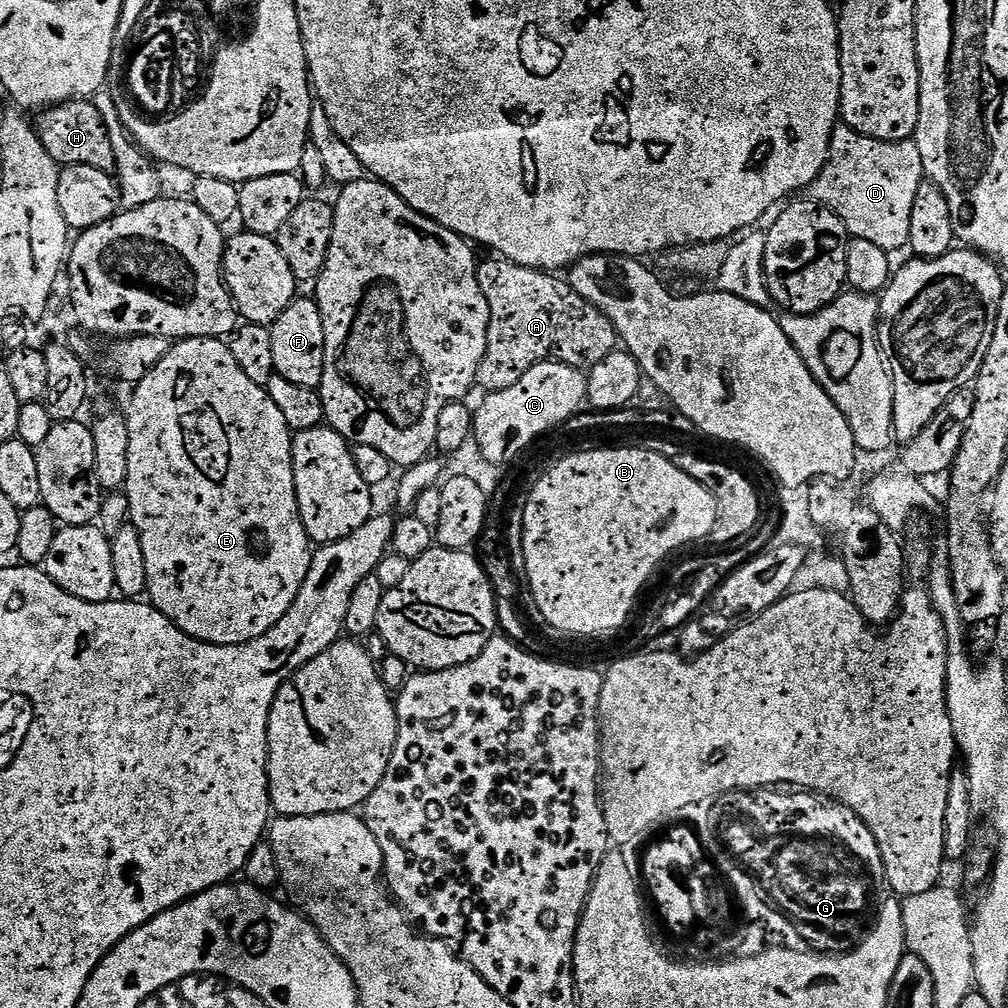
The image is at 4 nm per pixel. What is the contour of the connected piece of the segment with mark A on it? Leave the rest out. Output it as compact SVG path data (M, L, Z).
M503 258L491 259L485 264L483 261L476 269L480 289L488 304L492 305L488 350L477 376L479 387L484 387L485 393L501 392L514 386L520 381L522 373L546 360L555 360L572 368L590 370L595 364L605 360L610 353L617 351L616 327L612 325L610 318L602 309L596 308L590 302L586 302L586 298L579 296L568 285L567 279L550 272L541 272L539 268L514 264Z

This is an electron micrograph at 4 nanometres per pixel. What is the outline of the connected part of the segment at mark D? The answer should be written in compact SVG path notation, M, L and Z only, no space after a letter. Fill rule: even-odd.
M837 126L835 130L832 131L832 145L828 151L828 161L824 169L818 174L818 178L812 183L810 196L811 199L816 200L819 204L826 205L827 208L846 225L849 237L857 240L865 240L866 242L874 242L874 246L878 246L883 252L895 254L899 248L907 249L909 247L910 214L914 214L914 198L918 198L918 190L921 184L925 183L925 180L924 167L922 166L922 154L918 154L918 146L916 145L915 139L899 140L899 142L895 144L894 142L875 140L869 136L863 136L847 126Z

